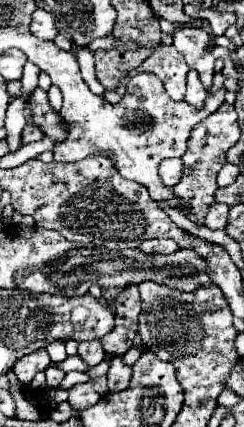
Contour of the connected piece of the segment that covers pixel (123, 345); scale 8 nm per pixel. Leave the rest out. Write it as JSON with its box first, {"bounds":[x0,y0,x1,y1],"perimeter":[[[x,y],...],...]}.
{"bounds":[100,284,140,356],"perimeter":[[[134,284],[126,286],[116,296],[112,306],[114,306],[116,326],[100,342],[108,354],[122,356],[134,346],[134,340],[136,340],[136,326],[138,326],[138,314],[140,314],[138,288]]]}

